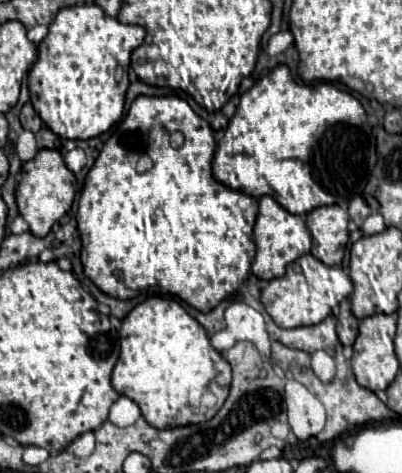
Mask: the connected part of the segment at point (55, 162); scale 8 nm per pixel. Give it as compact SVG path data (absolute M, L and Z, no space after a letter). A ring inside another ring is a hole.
M48 148L38 150L38 154L32 160L24 162L20 174L22 180L16 188L16 204L20 216L24 216L34 236L44 236L54 226L54 222L58 222L70 210L72 200L76 196L76 178L72 170L68 170L68 166L64 164L62 154L58 150Z

